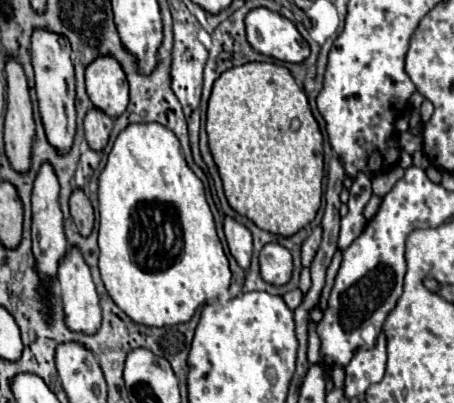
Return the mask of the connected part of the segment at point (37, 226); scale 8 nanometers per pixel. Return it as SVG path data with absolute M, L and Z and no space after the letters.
M44 162L36 174L34 190L32 190L32 252L36 258L36 270L50 280L56 276L58 262L64 256L64 252L68 250L68 240L66 240L64 224L62 224L62 210L60 210L60 202L58 202L58 192L60 192L60 184L58 184L56 172L54 172L52 164Z

